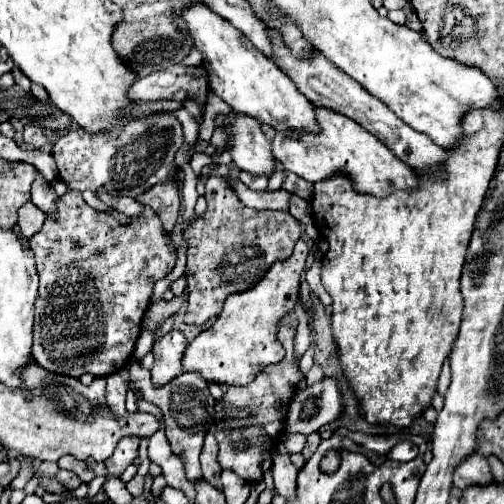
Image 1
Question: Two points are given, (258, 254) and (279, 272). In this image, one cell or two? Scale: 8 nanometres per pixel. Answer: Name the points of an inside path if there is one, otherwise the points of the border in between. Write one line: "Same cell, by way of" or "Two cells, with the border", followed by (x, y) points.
Two cells, with the border (214, 320), (222, 312), (226, 297), (234, 293), (249, 291), (252, 287), (255, 287), (277, 260), (287, 259), (293, 253), (296, 243), (302, 238)

